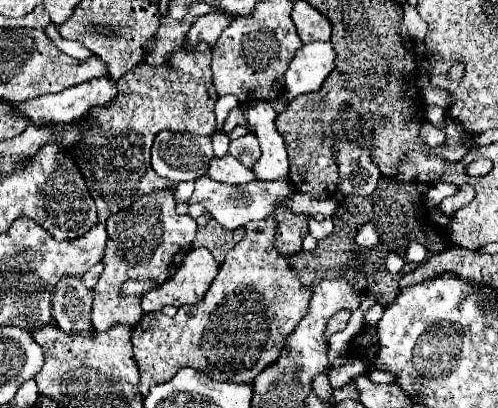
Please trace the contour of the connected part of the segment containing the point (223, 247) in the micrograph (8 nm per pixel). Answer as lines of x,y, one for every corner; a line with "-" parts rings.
209,220
207,226
201,226
201,228
197,230
197,236
195,236
195,240
193,240
193,248
199,248
199,246
207,248
207,250
213,254
213,258
215,258
219,264
223,264
225,254
227,254
239,240
241,240
241,238
235,238
231,230
225,230
225,228
221,228
215,220

